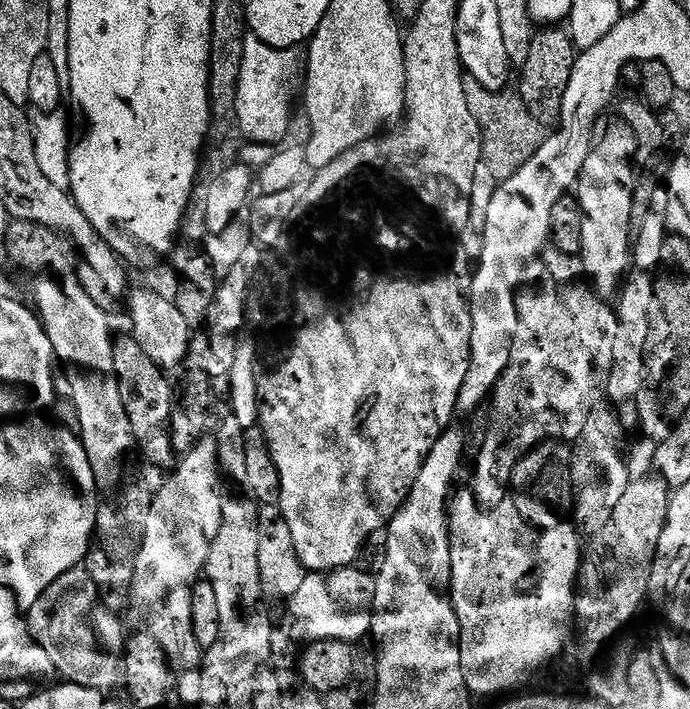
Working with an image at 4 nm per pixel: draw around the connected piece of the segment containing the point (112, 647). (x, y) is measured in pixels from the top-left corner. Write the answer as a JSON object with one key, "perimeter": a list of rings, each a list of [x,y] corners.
{"perimeter":[[[87,567],[72,568],[62,578],[58,578],[34,602],[34,606],[27,609],[26,619],[28,629],[33,638],[50,654],[50,662],[57,673],[61,672],[63,679],[69,684],[109,690],[117,683],[121,683],[124,674],[124,646],[126,643],[126,631],[120,625],[121,617],[111,612],[104,604],[100,596],[98,586],[94,586],[94,578],[90,578]]]}

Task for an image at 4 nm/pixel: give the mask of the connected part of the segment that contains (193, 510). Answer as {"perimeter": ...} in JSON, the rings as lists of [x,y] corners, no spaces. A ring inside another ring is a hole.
{"perimeter":[[[203,438],[179,457],[178,463],[171,469],[168,481],[155,489],[149,519],[146,521],[146,538],[142,538],[142,550],[138,550],[138,562],[134,570],[132,583],[133,597],[145,600],[153,606],[179,588],[188,588],[203,573],[210,558],[210,546],[218,538],[218,526],[222,526],[222,502],[225,497],[220,493],[220,459],[215,439]]]}

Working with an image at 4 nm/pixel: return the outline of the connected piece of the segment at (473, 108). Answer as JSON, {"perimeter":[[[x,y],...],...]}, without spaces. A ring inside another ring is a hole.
{"perimeter":[[[471,78],[465,79],[464,89],[466,102],[470,102],[470,114],[474,114],[480,127],[484,151],[482,163],[488,167],[490,174],[496,176],[497,181],[508,180],[538,150],[542,139],[542,125],[534,118],[534,114],[530,114],[519,91],[495,92]]]}

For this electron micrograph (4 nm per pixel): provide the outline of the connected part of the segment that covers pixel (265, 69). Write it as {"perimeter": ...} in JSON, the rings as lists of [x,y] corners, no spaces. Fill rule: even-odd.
{"perimeter":[[[253,35],[246,38],[246,51],[242,53],[242,74],[238,78],[238,98],[236,99],[235,127],[240,127],[240,132],[245,141],[253,144],[279,145],[280,139],[288,132],[292,124],[292,107],[298,104],[298,93],[302,88],[302,56],[294,48],[275,48],[266,46]]]}

